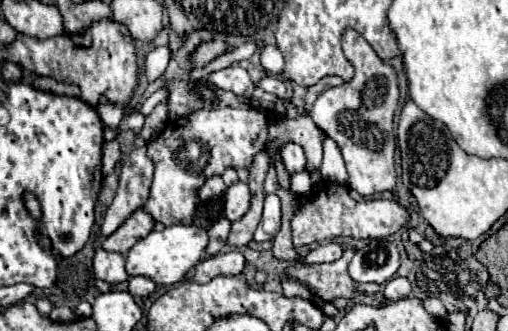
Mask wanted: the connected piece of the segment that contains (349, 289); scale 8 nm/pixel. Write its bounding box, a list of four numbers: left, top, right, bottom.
[288,249,380,301]

